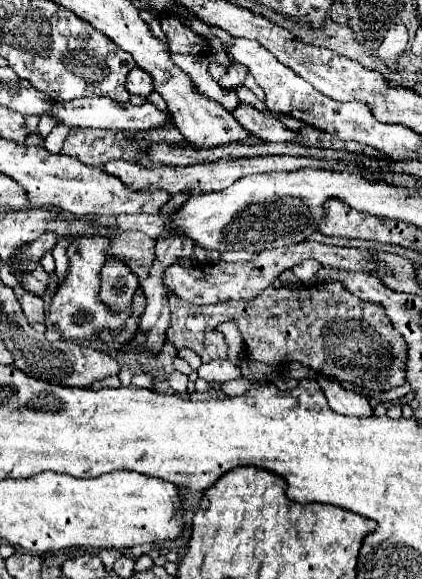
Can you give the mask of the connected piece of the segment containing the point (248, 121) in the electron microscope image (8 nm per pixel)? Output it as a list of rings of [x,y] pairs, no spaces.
[[[241,103],[241,107],[233,109],[235,119],[241,119],[241,125],[259,137],[261,141],[275,141],[275,143],[291,143],[293,141],[293,129],[289,129],[281,119],[279,113],[265,113],[255,109],[249,103]]]

